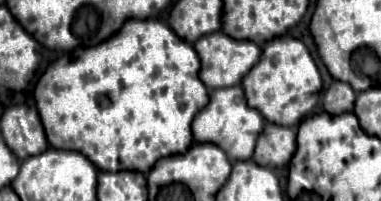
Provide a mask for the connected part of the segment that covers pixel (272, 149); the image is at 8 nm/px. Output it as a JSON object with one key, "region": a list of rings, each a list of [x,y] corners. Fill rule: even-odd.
{"region":[[[267,122],[263,128],[263,136],[259,136],[255,144],[255,164],[267,166],[267,168],[279,168],[285,166],[297,144],[297,132],[295,128],[283,128],[279,124]]]}

